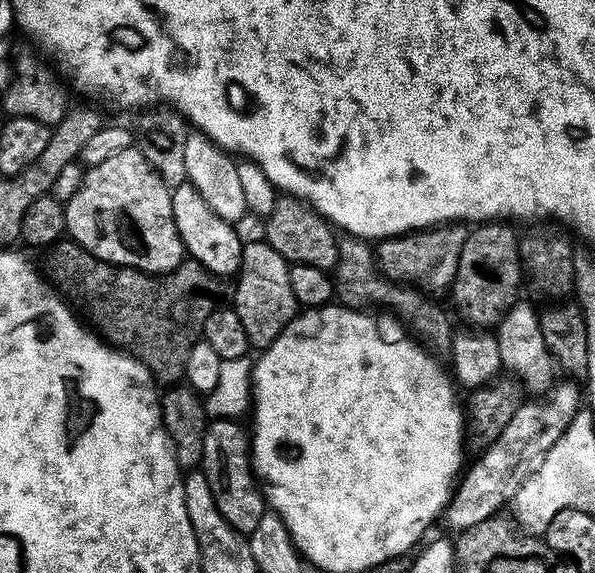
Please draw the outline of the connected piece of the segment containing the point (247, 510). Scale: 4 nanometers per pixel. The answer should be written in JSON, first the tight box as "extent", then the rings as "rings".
{"extent":[200,420,268,535],"rings":[[[211,420],[207,424],[202,438],[204,451],[200,471],[208,479],[208,487],[212,487],[212,499],[216,499],[216,507],[220,515],[228,519],[228,523],[236,531],[249,535],[256,531],[260,519],[268,512],[265,497],[254,476],[254,467],[250,460],[251,434],[242,426],[241,420]]]}

